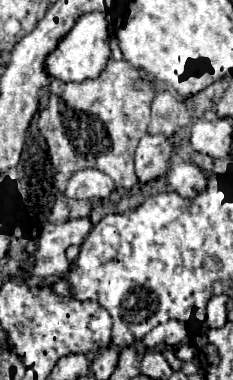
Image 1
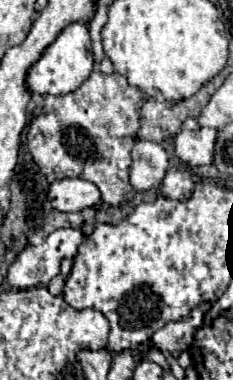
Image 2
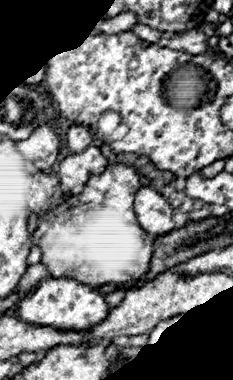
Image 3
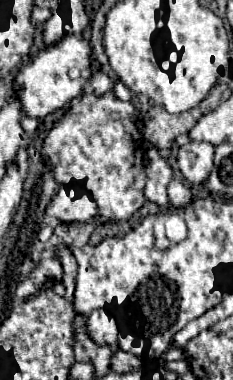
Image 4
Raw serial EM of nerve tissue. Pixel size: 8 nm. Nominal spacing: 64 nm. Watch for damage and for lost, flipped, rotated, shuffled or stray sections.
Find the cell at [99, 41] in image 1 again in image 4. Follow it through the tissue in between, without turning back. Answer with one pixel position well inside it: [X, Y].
[48, 81]

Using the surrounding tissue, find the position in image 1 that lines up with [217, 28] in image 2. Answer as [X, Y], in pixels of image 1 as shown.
[230, 22]

